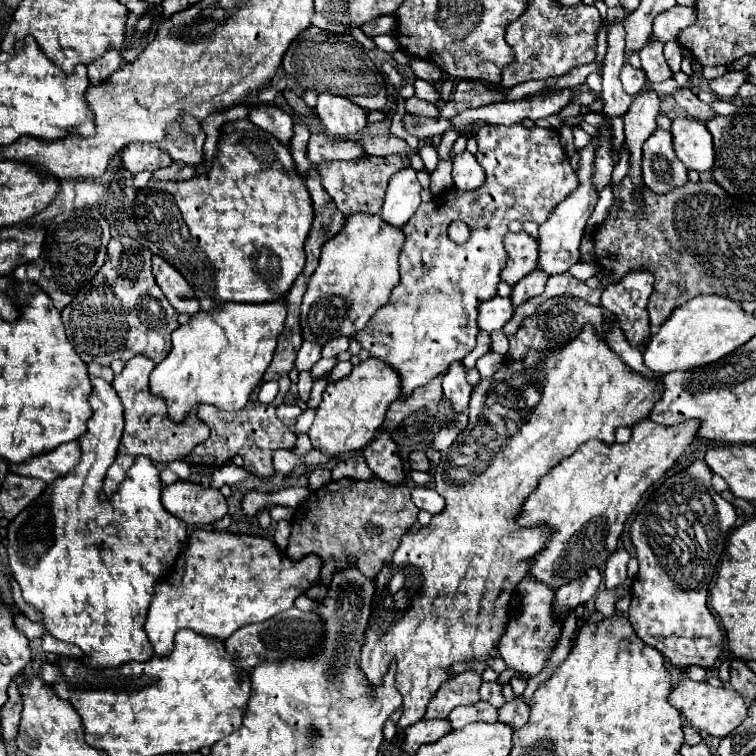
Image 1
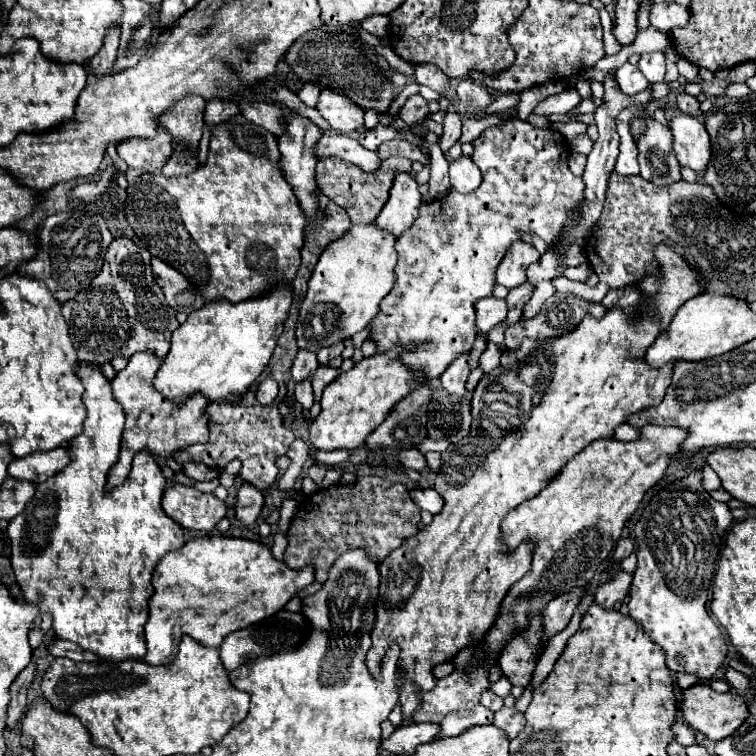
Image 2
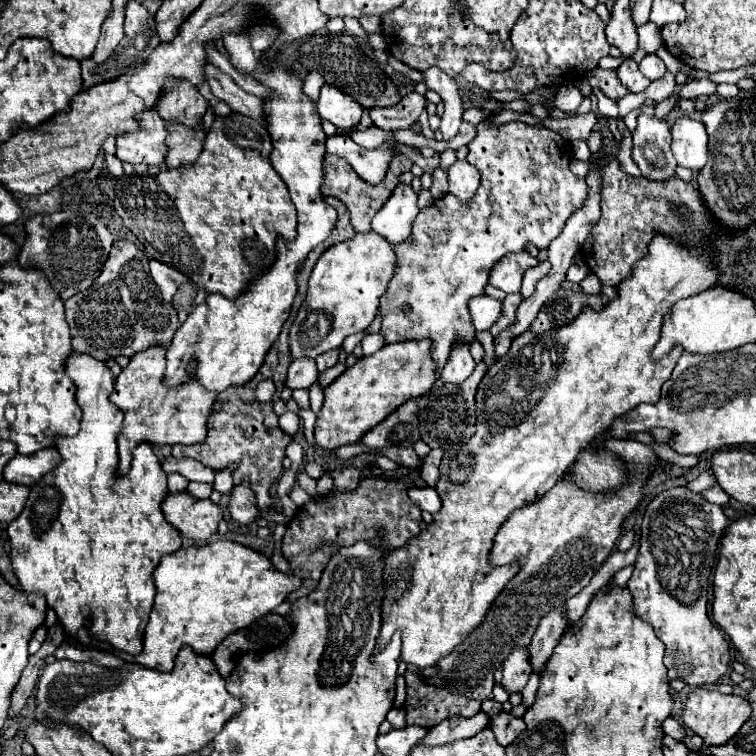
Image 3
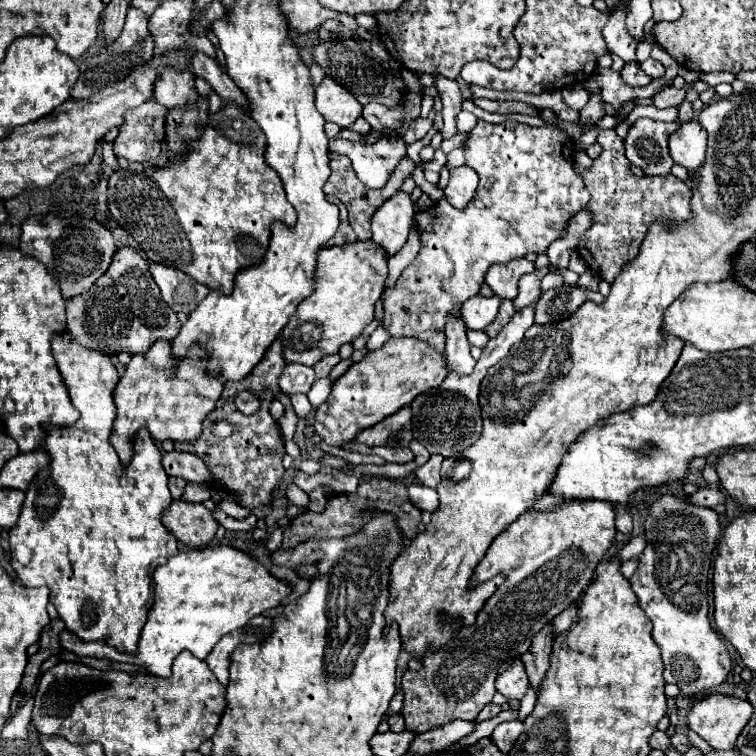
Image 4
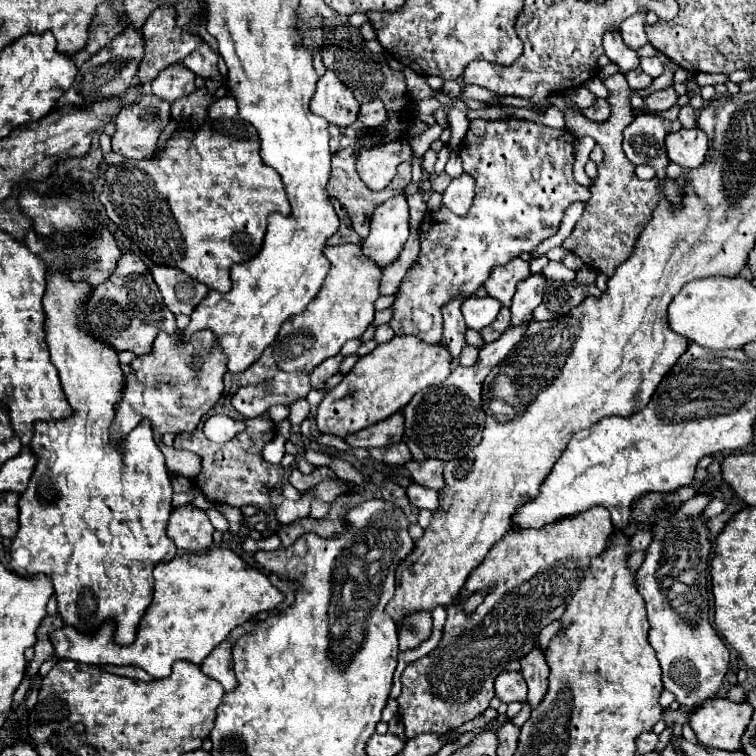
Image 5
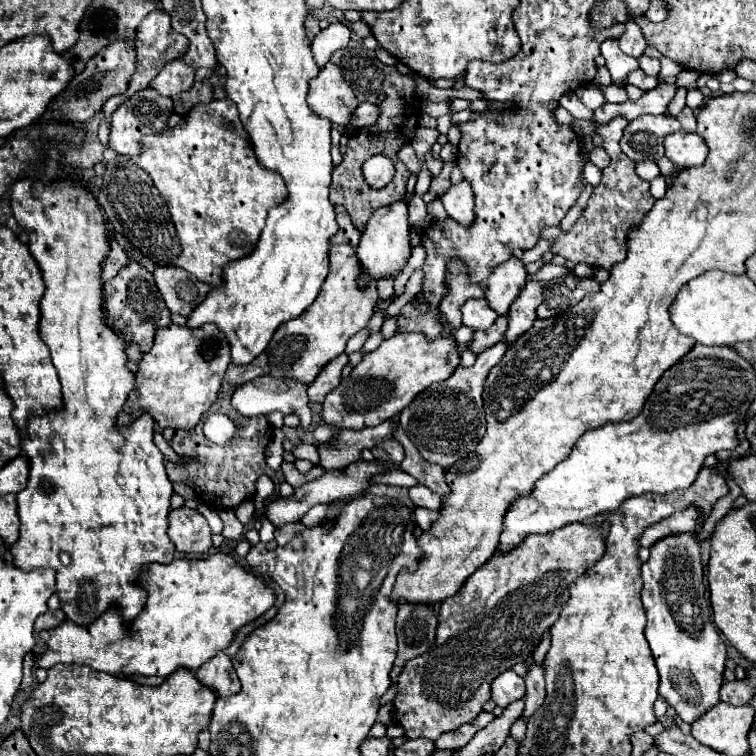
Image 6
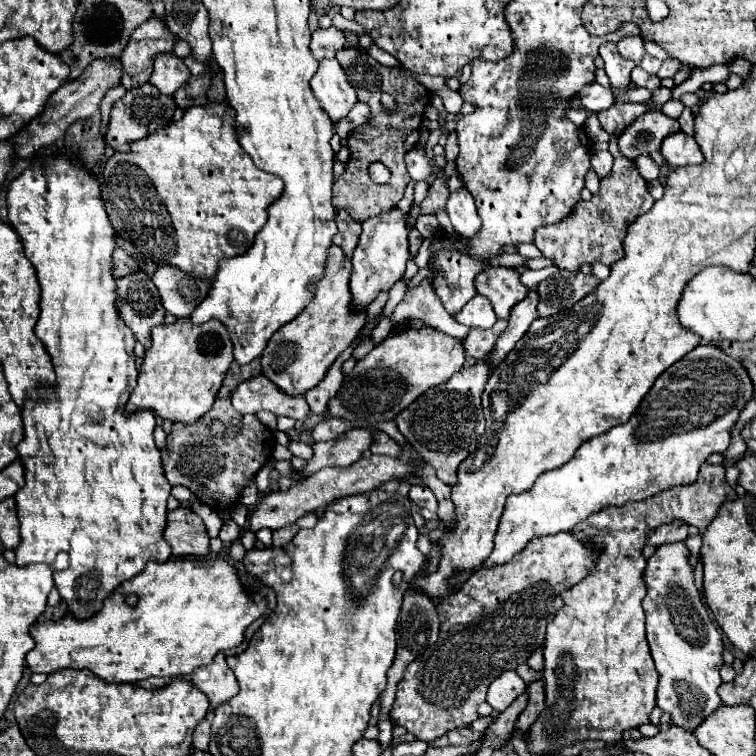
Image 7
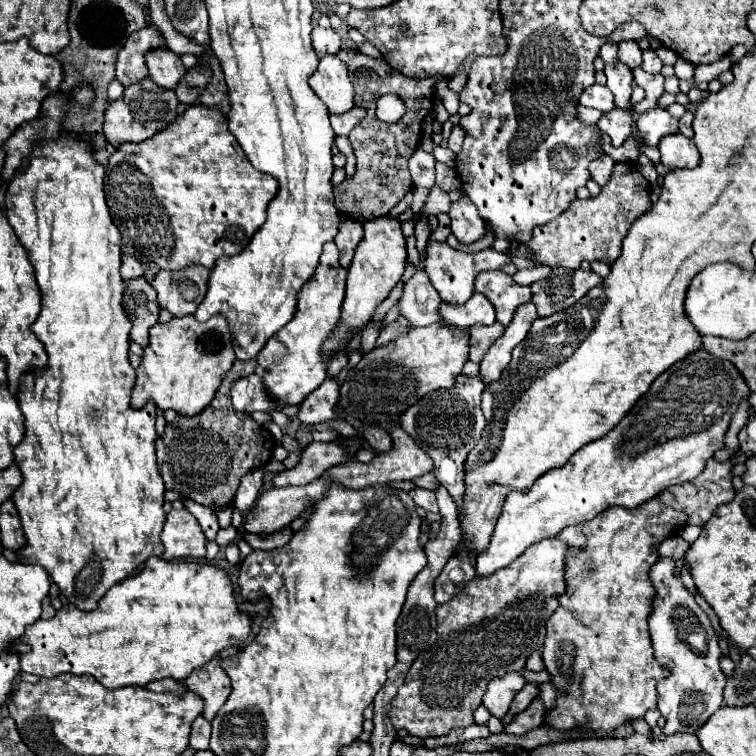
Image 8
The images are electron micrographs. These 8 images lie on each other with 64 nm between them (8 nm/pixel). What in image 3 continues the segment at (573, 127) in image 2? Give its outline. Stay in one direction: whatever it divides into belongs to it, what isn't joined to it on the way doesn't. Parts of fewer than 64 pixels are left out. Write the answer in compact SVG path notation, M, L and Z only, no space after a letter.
M594 112L578 114L574 118L564 118L564 120L556 120L556 118L546 118L544 120L546 128L552 128L554 132L560 132L560 136L564 136L566 140L578 140L578 138L588 140L588 134L592 132L594 124L596 124Z

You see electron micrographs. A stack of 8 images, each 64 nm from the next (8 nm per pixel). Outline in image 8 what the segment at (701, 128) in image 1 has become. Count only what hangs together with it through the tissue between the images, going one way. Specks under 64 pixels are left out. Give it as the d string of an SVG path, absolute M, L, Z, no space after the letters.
M672 134L664 136L658 144L660 160L664 166L676 170L676 168L696 168L700 164L700 152L692 138L686 138L684 134Z

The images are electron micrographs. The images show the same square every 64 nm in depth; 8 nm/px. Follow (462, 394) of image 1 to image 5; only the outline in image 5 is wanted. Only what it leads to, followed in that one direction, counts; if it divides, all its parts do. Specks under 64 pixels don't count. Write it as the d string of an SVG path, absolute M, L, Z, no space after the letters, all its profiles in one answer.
M452 300L452 304L444 306L444 346L448 348L448 352L452 354L454 360L460 358L466 340L464 340L464 332L466 332L466 324L460 312L460 304L462 300Z

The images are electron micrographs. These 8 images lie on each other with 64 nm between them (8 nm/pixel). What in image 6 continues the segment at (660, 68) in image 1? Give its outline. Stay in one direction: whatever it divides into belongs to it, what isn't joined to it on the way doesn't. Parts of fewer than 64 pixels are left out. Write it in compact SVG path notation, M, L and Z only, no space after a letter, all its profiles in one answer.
M642 56L642 58L640 58L640 68L642 68L646 74L650 74L650 76L658 76L658 74L660 74L660 60Z

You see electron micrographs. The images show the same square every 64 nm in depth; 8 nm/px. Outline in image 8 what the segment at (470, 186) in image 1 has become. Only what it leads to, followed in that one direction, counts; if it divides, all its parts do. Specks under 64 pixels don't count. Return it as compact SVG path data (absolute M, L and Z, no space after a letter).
M462 194L458 202L452 202L450 206L450 228L454 236L464 242L472 244L484 236L484 220L480 218L476 206L468 198L468 194Z

